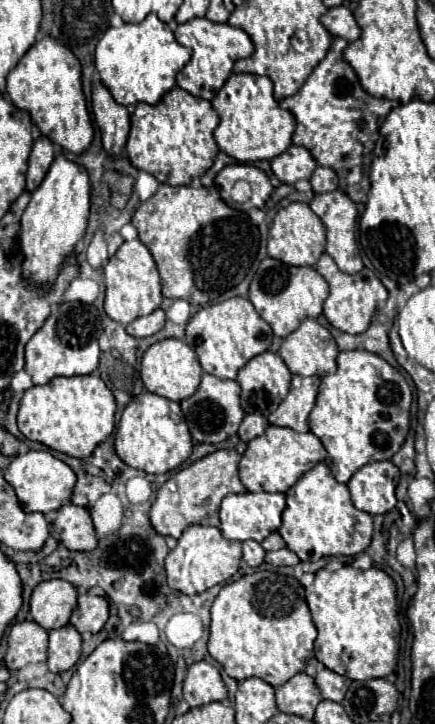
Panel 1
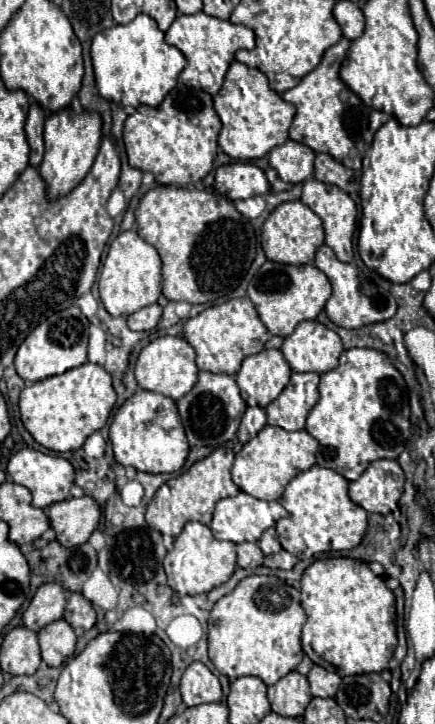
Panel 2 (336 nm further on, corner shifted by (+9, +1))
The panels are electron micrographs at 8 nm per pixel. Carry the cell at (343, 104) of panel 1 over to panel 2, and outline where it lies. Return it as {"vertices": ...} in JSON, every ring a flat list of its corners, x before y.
{"vertices":[[341,38,335,46,331,46,319,66,309,72,295,88,287,90,283,98,291,104,295,104,297,114,291,124,291,140,307,144,315,152,331,154,335,160,339,160,343,166,351,170,361,170,363,156,367,148,373,142,375,132,389,120,385,112,379,112,375,108,369,108,361,102,357,94,353,94,339,78,341,62,345,60,345,54,349,50,349,40]]}

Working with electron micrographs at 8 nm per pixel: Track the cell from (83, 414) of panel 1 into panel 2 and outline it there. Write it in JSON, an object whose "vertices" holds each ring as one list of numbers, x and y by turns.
{"vertices":[[85,362,67,370,65,374,27,384,19,396,19,410,27,432,41,446,55,452,69,452,81,448,87,436,107,424,115,402,117,394,113,390,109,372,99,364]]}

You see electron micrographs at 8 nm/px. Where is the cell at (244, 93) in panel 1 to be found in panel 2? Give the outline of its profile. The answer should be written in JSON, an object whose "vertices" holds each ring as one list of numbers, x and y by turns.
{"vertices":[[237,60,231,62,223,88,213,100,215,112,223,122,223,128,219,132,219,146,227,156,235,160,257,160,267,156,271,148,287,142,295,106,285,102,275,90,271,90,269,80,261,70,249,68]]}

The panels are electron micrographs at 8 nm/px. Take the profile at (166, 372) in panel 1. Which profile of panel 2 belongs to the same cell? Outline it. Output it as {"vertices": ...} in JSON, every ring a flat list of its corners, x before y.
{"vertices":[[161,336,153,340,139,352,137,366,135,366,135,378,141,388,159,392,173,400,179,400,193,388,193,384,197,382,197,374,199,368,195,364,195,350,183,336]]}

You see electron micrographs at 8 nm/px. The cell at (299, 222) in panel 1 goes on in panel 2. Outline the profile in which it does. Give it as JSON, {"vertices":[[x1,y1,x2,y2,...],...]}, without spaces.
{"vertices":[[283,202,279,204,261,228,261,246,269,260,281,264,313,264,315,252,323,246,323,222,321,218,303,202]]}

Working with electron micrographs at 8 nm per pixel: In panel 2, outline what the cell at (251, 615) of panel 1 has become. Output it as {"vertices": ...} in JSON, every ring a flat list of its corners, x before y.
{"vertices":[[247,576,211,610,209,660,229,680,251,674,267,686,275,684,285,674,297,670,303,658,301,628,305,620,297,588,275,576]]}

